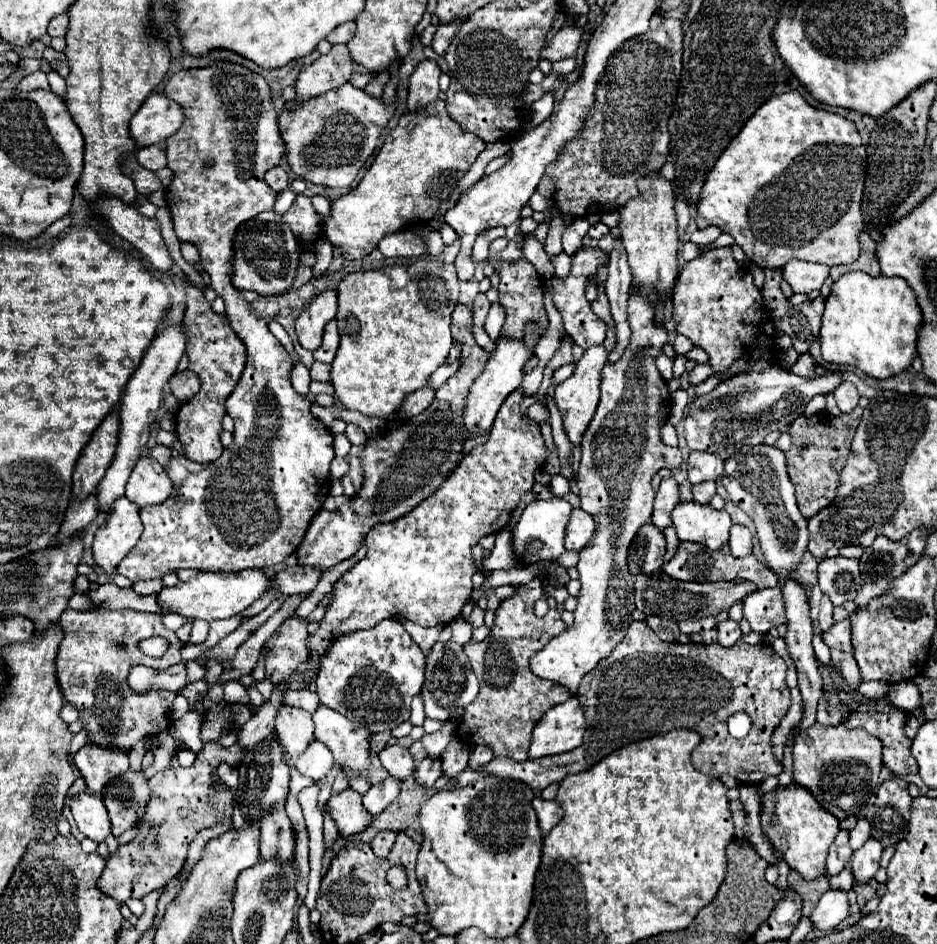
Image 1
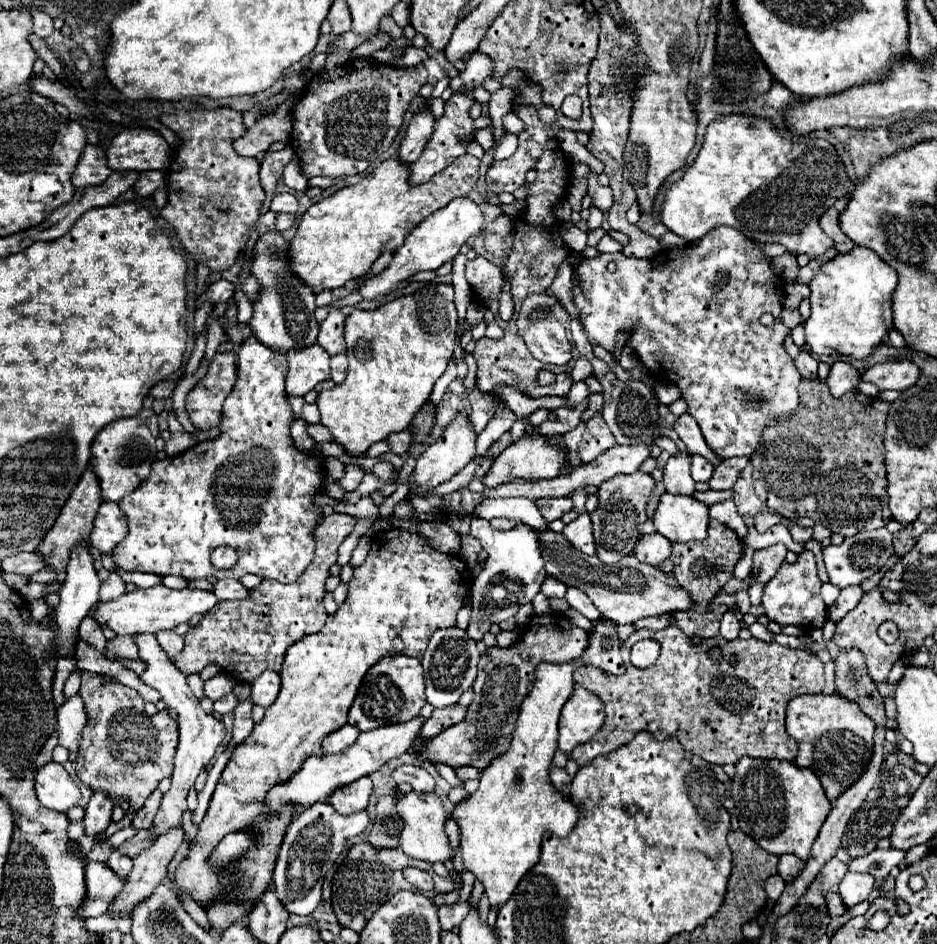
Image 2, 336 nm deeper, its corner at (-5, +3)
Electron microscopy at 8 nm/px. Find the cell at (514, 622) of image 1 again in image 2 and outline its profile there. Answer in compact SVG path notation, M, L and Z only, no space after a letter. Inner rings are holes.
M558 613L540 617L536 615L530 621L530 629L526 629L526 635L522 635L518 643L508 649L488 649L488 653L480 657L478 677L474 681L474 703L470 703L464 721L444 729L436 737L426 739L424 749L418 753L420 759L430 763L444 763L452 769L462 765L470 765L480 771L486 769L498 755L510 749L510 737L514 733L518 711L524 697L530 693L536 667L540 663L580 661L586 645L588 633L572 625L566 617Z

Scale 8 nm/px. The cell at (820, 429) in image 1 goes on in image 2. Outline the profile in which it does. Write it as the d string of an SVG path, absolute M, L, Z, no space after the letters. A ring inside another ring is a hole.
M802 379L798 393L798 409L790 413L790 417L778 417L776 425L762 431L760 447L750 455L756 495L766 507L786 519L810 517L816 523L826 525L832 533L842 533L844 537L852 537L864 529L886 527L892 513L886 505L886 449L882 449L882 441L890 403L866 397L860 391L850 391L836 399L820 379Z

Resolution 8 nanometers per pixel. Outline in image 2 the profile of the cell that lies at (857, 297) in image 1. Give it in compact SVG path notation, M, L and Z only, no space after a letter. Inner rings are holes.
M854 245L850 253L838 253L832 261L824 263L820 271L810 281L810 309L812 315L804 323L806 331L806 345L814 355L842 355L852 359L866 359L878 343L882 343L888 337L888 331L892 329L892 307L890 297L896 289L898 277L896 271L886 265L874 251L868 247Z

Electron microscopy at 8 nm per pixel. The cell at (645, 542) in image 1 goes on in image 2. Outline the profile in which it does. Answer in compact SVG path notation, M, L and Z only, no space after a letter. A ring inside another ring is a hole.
M652 533L652 535L644 535L638 541L638 545L634 549L634 555L642 563L658 567L664 559L670 557L670 547L672 547L672 543L666 541L666 537L662 537L660 533Z

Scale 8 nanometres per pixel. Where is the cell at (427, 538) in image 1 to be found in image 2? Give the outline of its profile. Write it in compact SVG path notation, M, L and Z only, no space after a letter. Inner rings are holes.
M388 529L372 537L372 549L366 561L358 569L354 569L354 577L348 583L346 601L338 607L334 615L328 617L320 633L300 639L286 651L284 665L280 671L282 689L278 699L266 709L264 719L254 725L250 737L246 737L246 741L238 749L234 749L226 769L222 771L216 791L210 799L206 817L198 827L198 835L192 841L184 861L170 877L170 887L174 887L176 897L182 899L182 895L188 893L200 907L208 907L210 903L224 897L234 897L238 903L258 901L258 897L262 897L262 893L272 883L272 871L282 845L282 837L286 835L286 829L296 813L292 805L286 805L286 809L282 811L270 809L266 805L268 791L278 783L286 783L302 767L306 757L324 755L322 737L346 725L348 709L358 693L358 687L366 671L378 659L388 655L398 655L398 653L422 659L422 653L434 629L454 627L456 613L464 605L470 593L470 587L472 587L472 575L466 563L456 555L442 555L440 551L434 551L420 535L408 533L404 529ZM234 831L250 831L254 835L254 851L246 851L244 857L238 857L232 865L228 865L222 871L214 869L208 863L214 847L222 841L224 835Z

